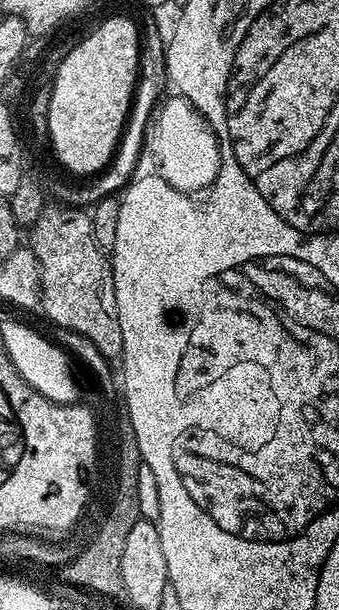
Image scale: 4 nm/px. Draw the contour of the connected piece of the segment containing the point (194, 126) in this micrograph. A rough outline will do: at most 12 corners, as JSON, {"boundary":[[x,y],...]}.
{"boundary":[[183,96],[149,130],[158,175],[184,194],[218,180],[220,146]]}

